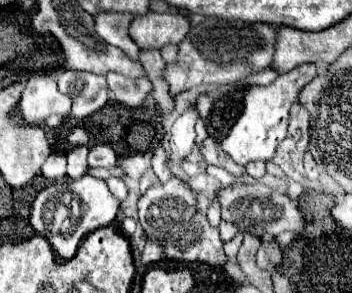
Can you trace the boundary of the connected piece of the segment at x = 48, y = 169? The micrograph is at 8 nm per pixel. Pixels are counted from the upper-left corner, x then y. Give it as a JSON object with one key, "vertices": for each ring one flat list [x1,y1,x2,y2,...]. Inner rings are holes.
{"vertices":[[52,153,42,165,42,175,46,179,62,179,66,175,66,157,62,153]]}

